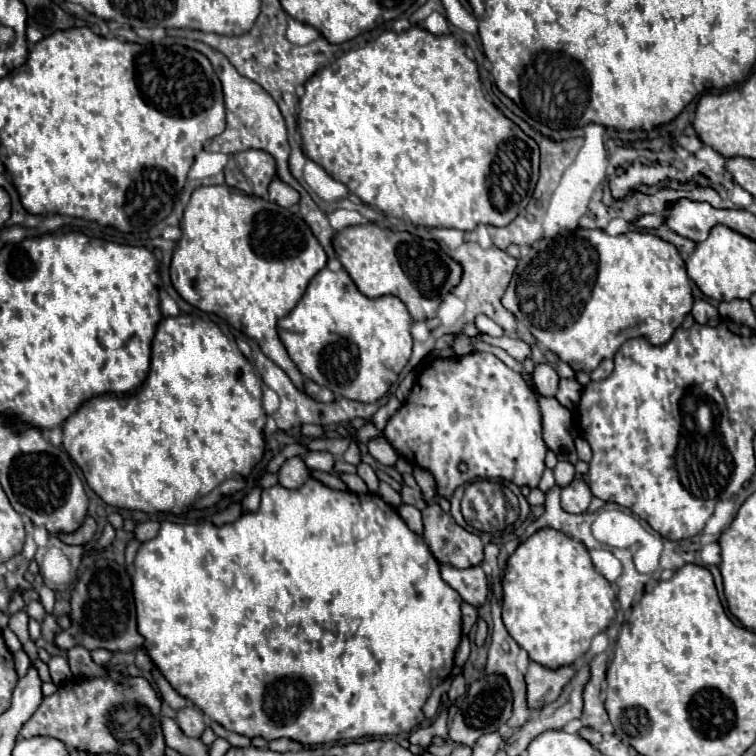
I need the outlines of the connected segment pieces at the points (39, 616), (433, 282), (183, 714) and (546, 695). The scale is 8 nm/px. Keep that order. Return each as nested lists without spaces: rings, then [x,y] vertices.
[[[30,601],[24,609],[28,611],[28,615],[30,615],[32,619],[36,619],[38,623],[42,623],[42,619],[44,619],[46,611],[44,611],[44,607],[42,607],[42,603],[40,603],[40,601]]]
[[[372,223],[338,231],[332,239],[332,247],[360,293],[366,297],[394,295],[404,301],[410,315],[418,321],[436,315],[442,297],[450,293],[450,287],[458,285],[462,275],[462,267],[442,253],[436,241],[424,241],[410,233],[382,229]]]
[[[184,707],[178,711],[176,723],[180,725],[180,729],[188,735],[188,737],[200,737],[202,731],[206,729],[204,723],[204,713],[196,707]]]
[[[530,663],[524,679],[526,679],[526,701],[530,709],[542,709],[550,703],[554,703],[564,685],[574,677],[574,667],[562,667],[556,671],[550,671],[538,663]]]

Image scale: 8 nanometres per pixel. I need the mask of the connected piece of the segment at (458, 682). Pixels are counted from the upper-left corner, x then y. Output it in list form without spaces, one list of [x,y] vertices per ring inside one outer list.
[[[458,675],[458,677],[452,679],[452,687],[450,687],[450,691],[448,691],[448,697],[454,701],[454,699],[458,699],[458,697],[464,695],[464,693],[466,693],[466,681],[464,681],[462,675]]]

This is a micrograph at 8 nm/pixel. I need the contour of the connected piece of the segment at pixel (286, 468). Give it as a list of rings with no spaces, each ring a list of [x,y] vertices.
[[[292,457],[292,459],[288,459],[280,467],[280,471],[278,471],[278,483],[282,487],[296,489],[296,487],[300,487],[300,485],[304,485],[308,481],[308,475],[310,475],[310,471],[304,465],[304,461],[300,457]]]

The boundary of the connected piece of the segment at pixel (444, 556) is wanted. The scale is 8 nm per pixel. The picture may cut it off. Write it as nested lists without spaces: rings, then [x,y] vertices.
[[[430,503],[422,511],[424,539],[434,557],[458,569],[480,565],[484,559],[484,545],[478,535],[462,529],[452,515],[444,513],[438,503]]]

